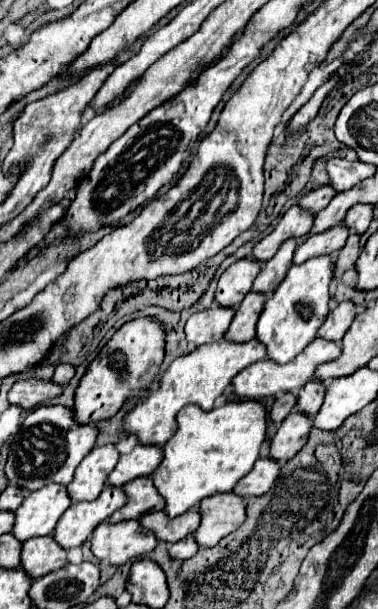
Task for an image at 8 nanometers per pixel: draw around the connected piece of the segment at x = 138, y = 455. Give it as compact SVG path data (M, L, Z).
M137 445L131 453L121 455L117 467L109 475L109 485L121 487L131 479L151 475L159 461L163 461L163 447L161 445Z

